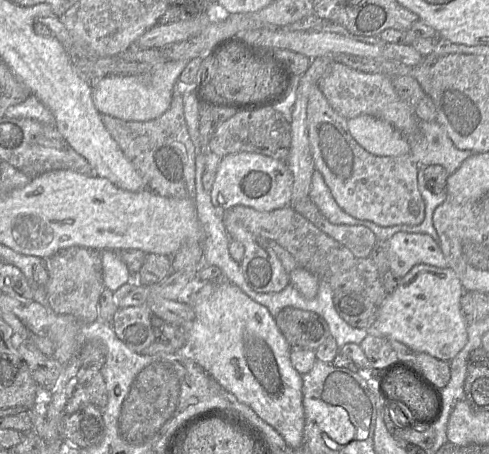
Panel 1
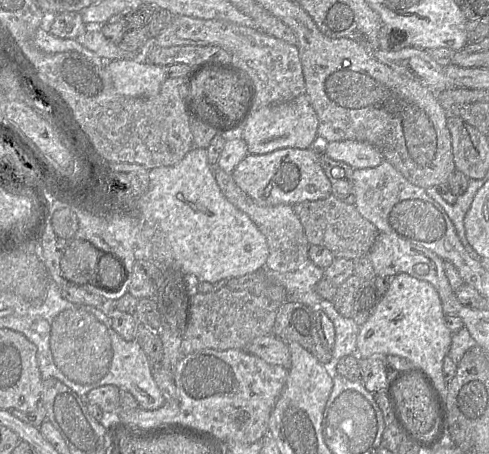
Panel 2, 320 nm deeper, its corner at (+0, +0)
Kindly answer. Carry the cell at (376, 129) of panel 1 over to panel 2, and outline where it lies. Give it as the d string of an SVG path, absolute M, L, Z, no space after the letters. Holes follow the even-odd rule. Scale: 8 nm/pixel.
M355 140L327 143L324 147L324 153L333 160L344 162L354 170L374 168L385 161L377 148Z

